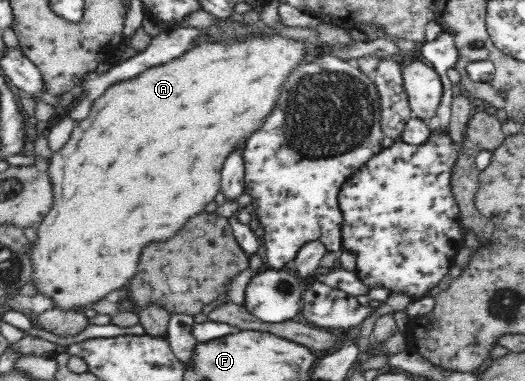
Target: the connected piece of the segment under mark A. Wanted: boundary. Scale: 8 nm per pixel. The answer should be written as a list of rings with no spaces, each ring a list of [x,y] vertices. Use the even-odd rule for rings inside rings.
[[[245,35],[232,43],[197,41],[189,51],[177,59],[147,68],[147,71],[143,71],[141,75],[133,77],[133,79],[113,83],[99,99],[95,99],[87,117],[75,124],[63,147],[53,152],[50,159],[48,174],[55,201],[53,201],[51,211],[43,217],[43,223],[37,227],[37,243],[30,247],[31,264],[34,269],[32,281],[38,293],[45,297],[51,297],[54,307],[57,309],[84,311],[91,303],[97,303],[100,299],[105,298],[107,293],[111,293],[115,289],[121,290],[124,284],[128,284],[135,277],[137,265],[139,265],[139,255],[145,245],[173,237],[187,223],[187,219],[191,219],[195,213],[201,213],[205,209],[205,205],[215,199],[215,195],[219,191],[219,173],[221,173],[227,153],[233,147],[237,147],[241,141],[245,143],[245,139],[263,123],[263,119],[271,113],[271,109],[279,97],[281,83],[287,79],[291,69],[295,69],[305,59],[307,42],[303,43],[293,39],[289,41],[289,39],[273,37],[273,35]]]

